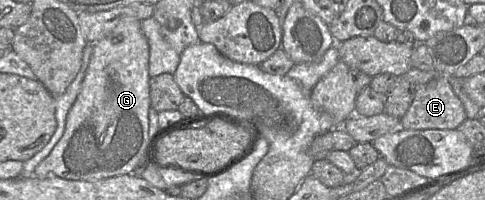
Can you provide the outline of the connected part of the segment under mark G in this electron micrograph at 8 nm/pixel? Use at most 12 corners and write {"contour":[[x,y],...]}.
{"contour":[[124,18],[93,46],[34,177],[98,180],[149,158],[149,44]]}

